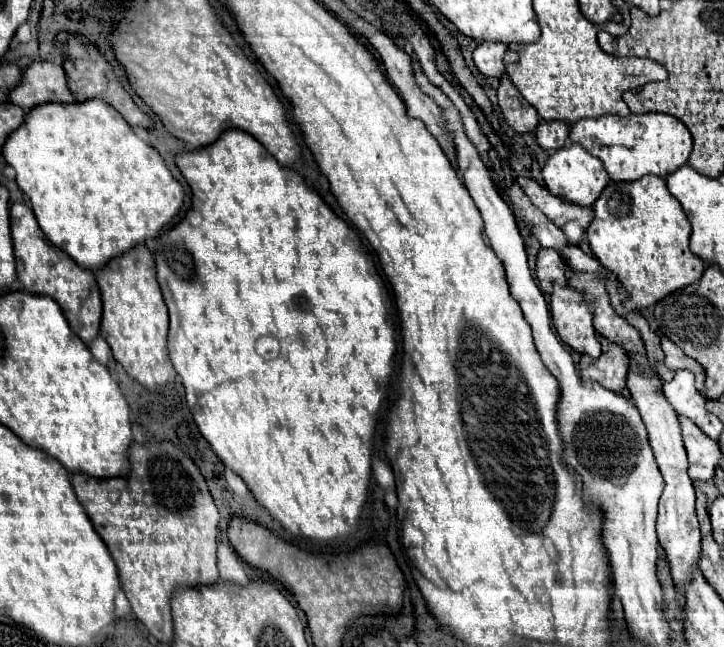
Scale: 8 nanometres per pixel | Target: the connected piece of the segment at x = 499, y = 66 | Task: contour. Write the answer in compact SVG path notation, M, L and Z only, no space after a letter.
M481 41L477 49L473 51L475 67L487 75L487 77L499 77L505 73L505 43L493 43L493 41Z

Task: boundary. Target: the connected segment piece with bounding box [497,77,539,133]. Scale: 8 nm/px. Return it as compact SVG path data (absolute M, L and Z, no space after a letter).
M501 77L499 89L497 89L497 99L499 99L499 109L507 121L507 125L519 133L529 133L535 131L539 123L539 115L535 113L535 107L525 103L517 87L507 79Z

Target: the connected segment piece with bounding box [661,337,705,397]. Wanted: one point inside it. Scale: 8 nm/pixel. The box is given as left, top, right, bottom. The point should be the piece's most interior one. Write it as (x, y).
(675, 359)

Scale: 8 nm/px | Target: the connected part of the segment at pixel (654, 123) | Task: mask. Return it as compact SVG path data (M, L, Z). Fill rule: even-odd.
M631 113L627 117L601 115L593 119L579 119L571 125L569 139L599 157L613 181L635 181L649 173L667 177L687 163L693 149L689 129L677 117L667 113Z

